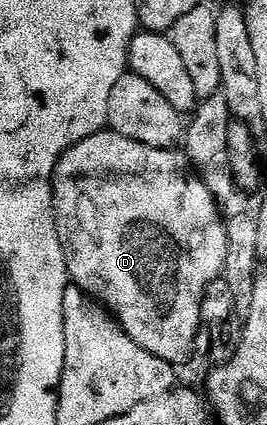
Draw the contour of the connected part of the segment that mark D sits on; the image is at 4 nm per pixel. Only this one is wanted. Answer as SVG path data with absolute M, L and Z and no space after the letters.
M106 130L97 132L91 138L71 146L59 158L59 162L53 171L53 209L57 219L57 229L61 245L65 251L65 261L69 271L70 281L76 287L81 288L89 296L92 296L98 304L104 306L111 313L114 320L121 325L124 332L132 338L143 350L155 354L155 358L163 358L163 362L174 366L182 366L193 356L197 348L197 335L203 332L203 309L207 289L222 279L227 262L227 230L225 220L219 209L218 201L203 186L200 176L197 174L193 163L184 151L176 147L156 148L155 146L143 146L143 142L135 142L131 138L123 138L123 134Z

